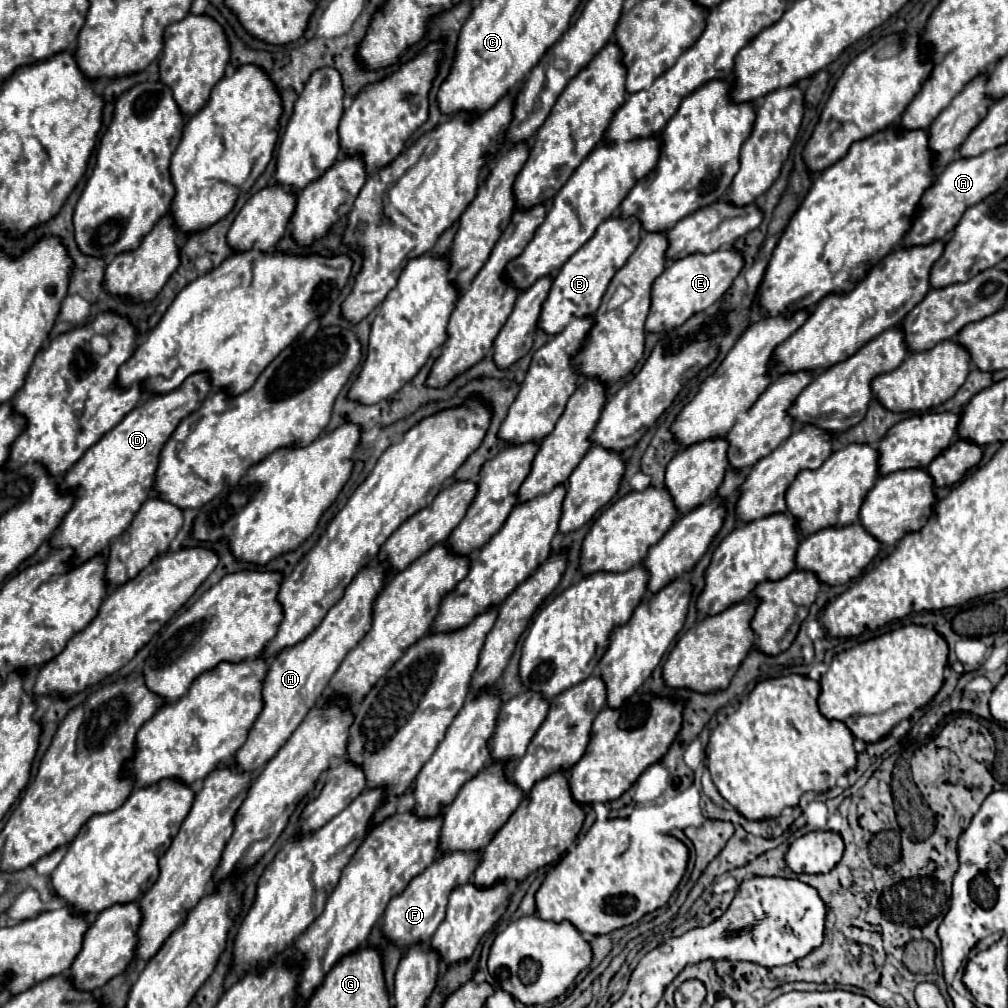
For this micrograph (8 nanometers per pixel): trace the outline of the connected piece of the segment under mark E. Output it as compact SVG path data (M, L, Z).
M736 248L730 250L716 250L710 254L694 252L682 260L672 262L664 274L652 286L652 306L646 320L646 330L660 332L666 328L682 326L694 312L702 312L720 300L734 278L742 272L744 258L742 252Z

